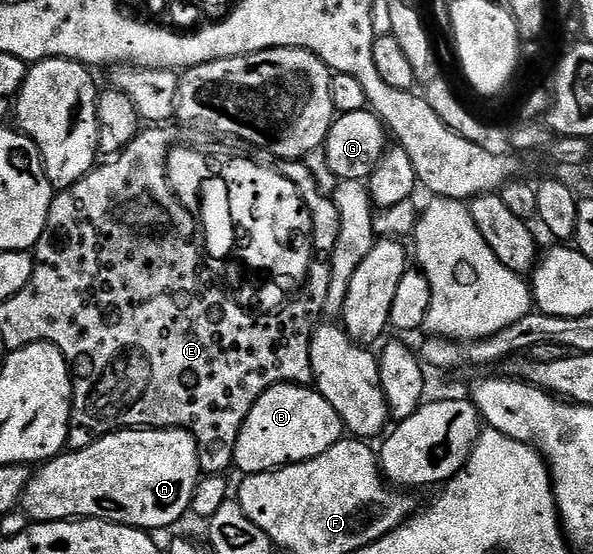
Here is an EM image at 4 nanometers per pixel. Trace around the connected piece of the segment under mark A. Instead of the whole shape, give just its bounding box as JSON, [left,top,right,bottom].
[19,430,203,532]

